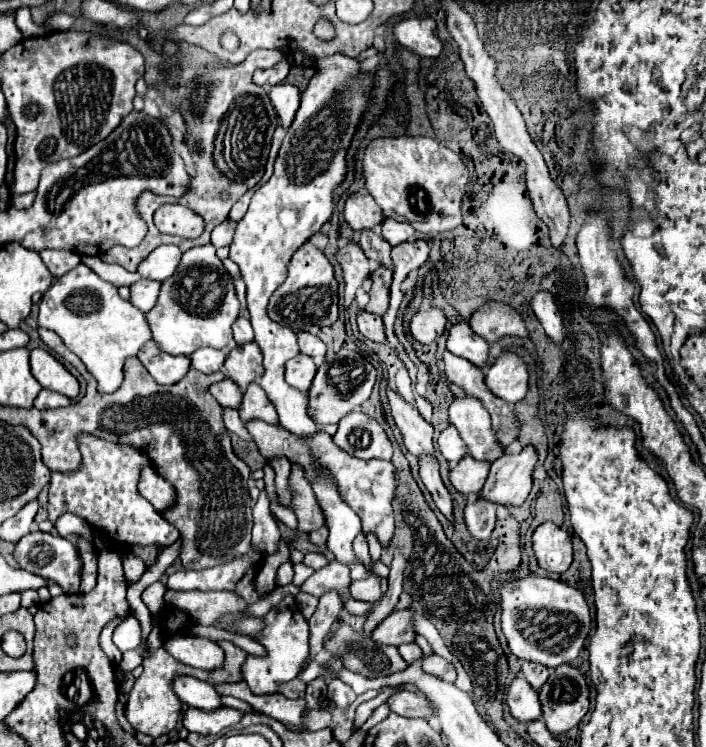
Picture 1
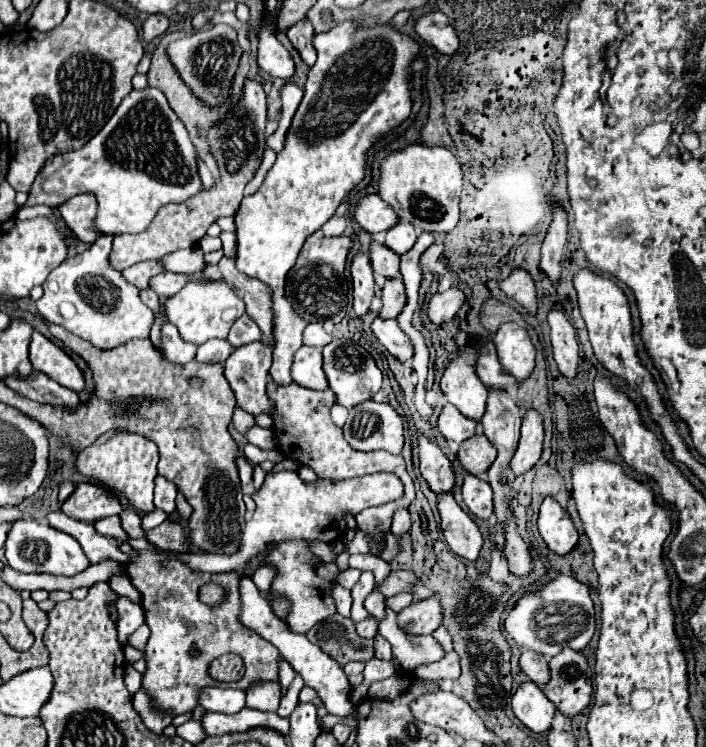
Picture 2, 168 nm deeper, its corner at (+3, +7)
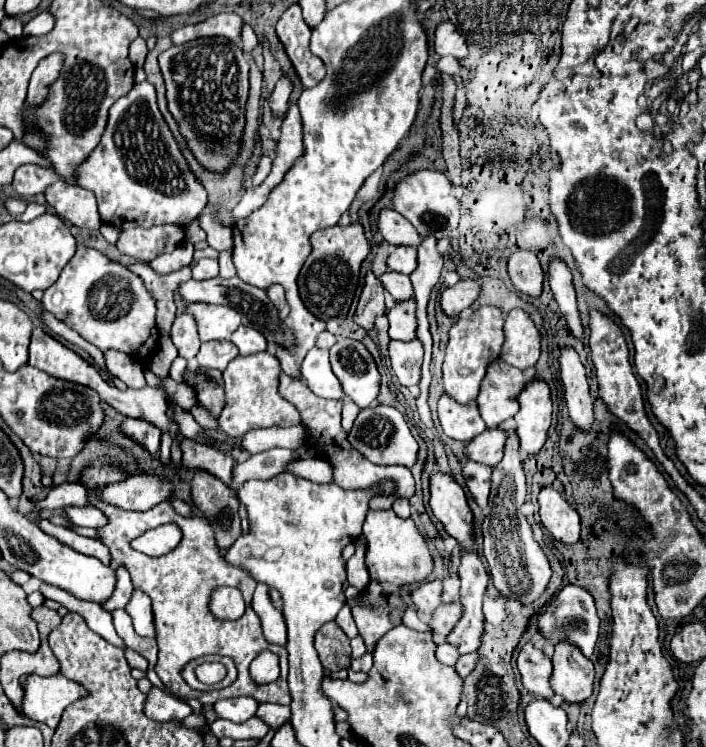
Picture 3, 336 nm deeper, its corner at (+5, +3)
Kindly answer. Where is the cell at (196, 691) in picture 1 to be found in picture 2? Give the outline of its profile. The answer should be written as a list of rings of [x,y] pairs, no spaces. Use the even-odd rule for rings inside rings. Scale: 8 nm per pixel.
[[[203,689],[199,697],[199,705],[205,707],[207,711],[217,711],[217,713],[239,713],[245,707],[245,691],[241,689]]]

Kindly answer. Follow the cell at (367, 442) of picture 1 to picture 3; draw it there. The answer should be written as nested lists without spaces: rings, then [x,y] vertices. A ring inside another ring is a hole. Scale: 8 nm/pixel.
[[[377,405],[377,407],[365,407],[359,411],[347,441],[369,461],[377,463],[377,465],[405,465],[411,467],[417,459],[417,451],[419,445],[415,441],[415,437],[411,435],[403,415],[389,405]]]

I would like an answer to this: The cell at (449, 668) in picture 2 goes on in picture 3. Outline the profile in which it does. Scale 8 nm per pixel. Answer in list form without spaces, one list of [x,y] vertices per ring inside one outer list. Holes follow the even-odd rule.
[[[477,653],[461,655],[461,657],[457,659],[457,663],[455,663],[455,671],[459,673],[459,677],[467,677],[467,675],[473,671],[475,663],[477,663]]]

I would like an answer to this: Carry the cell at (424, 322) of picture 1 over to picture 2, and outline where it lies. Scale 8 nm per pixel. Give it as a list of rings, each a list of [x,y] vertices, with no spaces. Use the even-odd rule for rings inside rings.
[[[451,287],[443,293],[435,293],[429,303],[429,319],[437,325],[451,321],[465,305],[465,293],[459,287]]]

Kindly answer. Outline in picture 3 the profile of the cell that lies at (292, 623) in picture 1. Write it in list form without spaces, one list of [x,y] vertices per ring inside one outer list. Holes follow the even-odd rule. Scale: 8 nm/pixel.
[[[259,703],[257,717],[263,719],[269,727],[279,729],[291,717],[291,711],[287,705],[279,705],[279,703]]]

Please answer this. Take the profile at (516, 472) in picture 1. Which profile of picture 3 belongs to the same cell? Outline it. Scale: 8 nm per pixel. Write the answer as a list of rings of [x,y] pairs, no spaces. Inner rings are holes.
[[[531,377],[519,395],[521,409],[515,413],[517,435],[521,439],[521,453],[537,455],[547,439],[551,425],[551,399],[549,387],[543,379]]]

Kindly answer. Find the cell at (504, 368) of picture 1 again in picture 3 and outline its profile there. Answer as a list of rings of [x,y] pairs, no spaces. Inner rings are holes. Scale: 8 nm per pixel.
[[[513,309],[505,319],[505,341],[501,349],[501,359],[509,365],[525,371],[535,367],[539,359],[539,331],[527,313]]]

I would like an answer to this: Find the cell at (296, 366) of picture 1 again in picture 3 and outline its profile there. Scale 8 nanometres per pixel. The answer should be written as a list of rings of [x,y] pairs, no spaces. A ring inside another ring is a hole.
[[[313,347],[301,363],[301,379],[317,395],[325,399],[343,399],[343,389],[329,365],[329,353]]]

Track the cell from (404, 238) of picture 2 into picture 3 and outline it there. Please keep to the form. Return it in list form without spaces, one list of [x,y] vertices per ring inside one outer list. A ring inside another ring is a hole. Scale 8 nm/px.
[[[403,245],[391,247],[387,265],[393,271],[409,275],[415,269],[415,265],[417,265],[417,249],[415,247],[403,247]]]

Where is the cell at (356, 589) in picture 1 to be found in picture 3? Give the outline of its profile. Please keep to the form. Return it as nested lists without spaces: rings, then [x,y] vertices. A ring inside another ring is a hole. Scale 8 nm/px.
[[[435,579],[435,581],[419,583],[417,589],[411,593],[411,601],[421,615],[429,617],[433,609],[441,605],[441,581]]]

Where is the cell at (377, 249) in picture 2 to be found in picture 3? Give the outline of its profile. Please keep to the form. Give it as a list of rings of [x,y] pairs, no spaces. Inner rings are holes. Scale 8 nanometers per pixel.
[[[387,269],[379,281],[383,283],[383,287],[393,295],[395,301],[405,301],[409,297],[413,297],[413,287],[411,287],[411,279],[403,273],[395,273],[391,269]]]

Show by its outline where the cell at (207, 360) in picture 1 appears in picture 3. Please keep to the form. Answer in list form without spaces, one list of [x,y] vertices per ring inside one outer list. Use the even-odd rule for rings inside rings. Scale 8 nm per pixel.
[[[209,341],[203,343],[197,353],[197,363],[205,369],[223,371],[231,359],[235,359],[239,351],[231,341]]]

